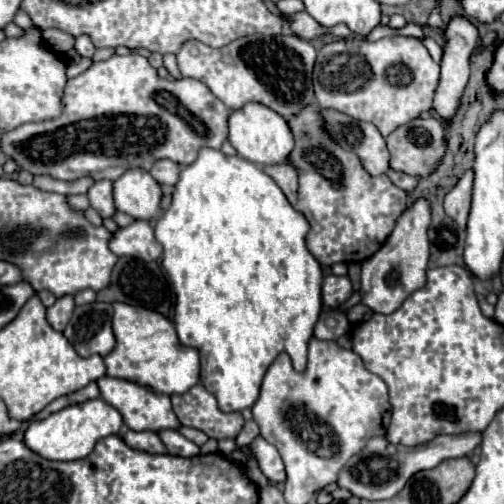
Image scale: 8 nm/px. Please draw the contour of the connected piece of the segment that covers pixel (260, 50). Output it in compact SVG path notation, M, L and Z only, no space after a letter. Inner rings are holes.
M252 34L218 50L198 40L190 40L182 44L176 60L182 76L204 82L230 110L238 110L248 102L260 102L288 120L314 102L312 68L316 50L308 40L298 36Z

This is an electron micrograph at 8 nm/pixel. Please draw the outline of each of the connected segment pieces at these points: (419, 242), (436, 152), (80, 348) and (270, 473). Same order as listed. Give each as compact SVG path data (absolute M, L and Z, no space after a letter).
M418 200L412 208L408 208L396 222L392 234L404 234L402 242L392 242L380 248L372 258L362 262L361 303L374 312L392 314L402 302L426 282L428 268L428 224L430 224L430 204L426 200Z
M416 118L414 122L400 126L386 138L386 144L388 144L388 152L390 152L390 168L410 174L410 176L420 176L420 178L430 176L440 166L440 162L448 150L446 128L442 122L438 122L434 118L428 118L428 120Z
M94 302L76 306L74 316L64 330L64 336L70 340L70 344L82 358L88 358L92 354L106 356L116 344L110 318L112 304Z
M258 436L258 438L254 438L250 448L252 448L252 454L258 458L262 472L268 476L268 480L272 484L280 484L286 480L284 462L282 462L278 450L270 442L266 442L262 436Z

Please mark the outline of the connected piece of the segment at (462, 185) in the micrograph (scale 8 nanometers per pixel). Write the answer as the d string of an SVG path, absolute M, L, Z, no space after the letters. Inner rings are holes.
M468 170L444 198L446 214L460 228L466 228L466 220L468 220L468 212L470 212L470 198L472 198L472 180L474 180L474 174L472 174L472 170Z

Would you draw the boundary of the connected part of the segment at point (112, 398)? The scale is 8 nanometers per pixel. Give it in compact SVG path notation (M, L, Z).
M110 376L100 378L98 386L100 386L102 400L108 402L110 406L114 406L122 414L124 424L130 430L154 430L154 432L160 432L160 430L178 430L180 428L180 422L178 422L178 418L176 418L176 414L172 410L172 404L170 404L170 396L156 394L156 392L136 384L136 382L110 378Z

